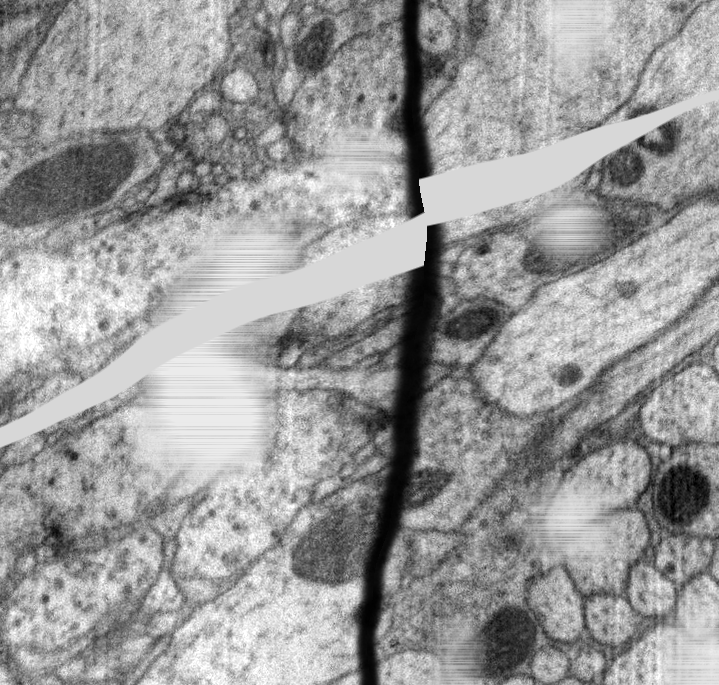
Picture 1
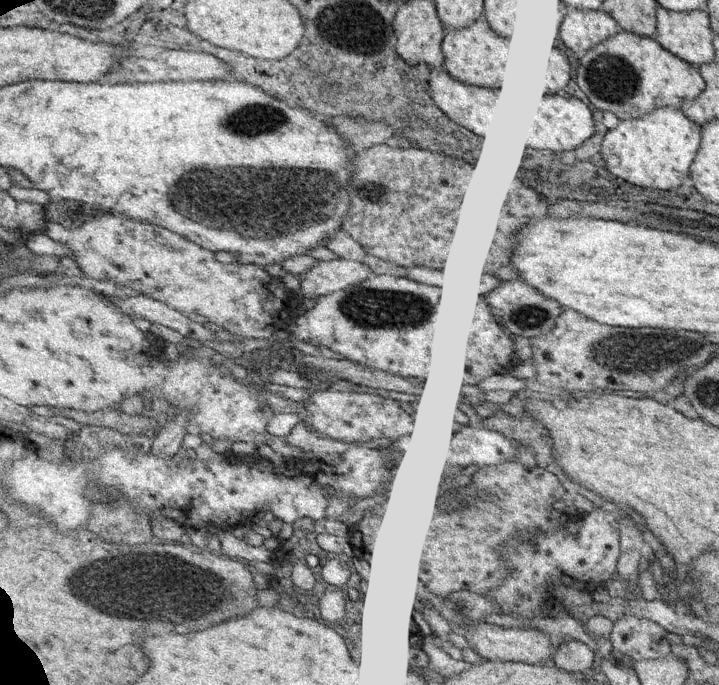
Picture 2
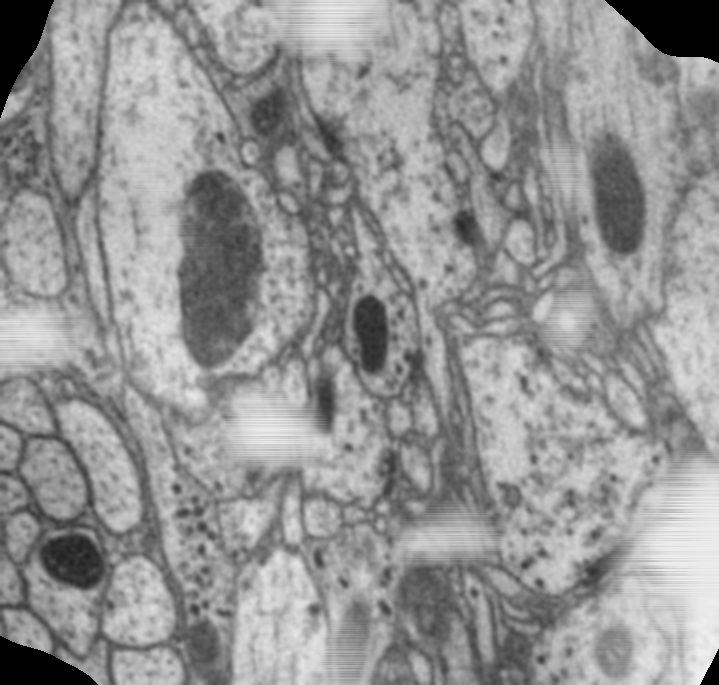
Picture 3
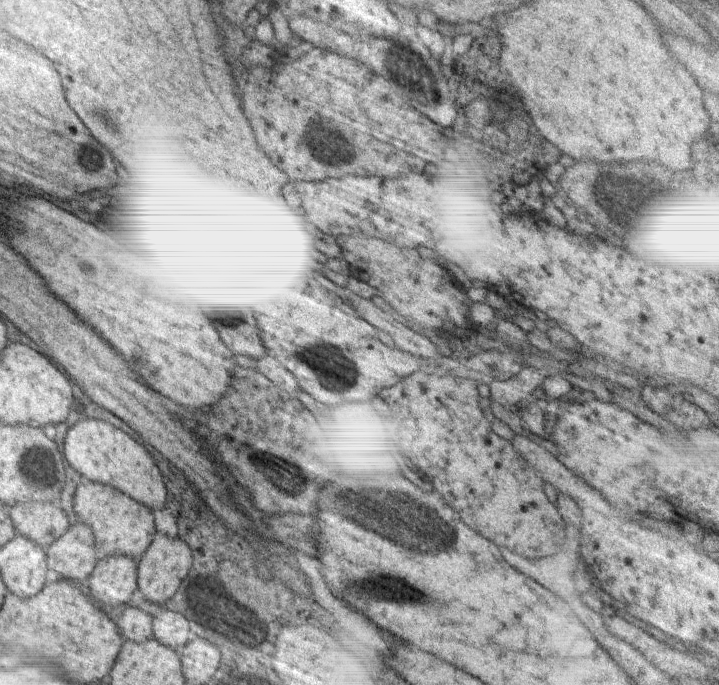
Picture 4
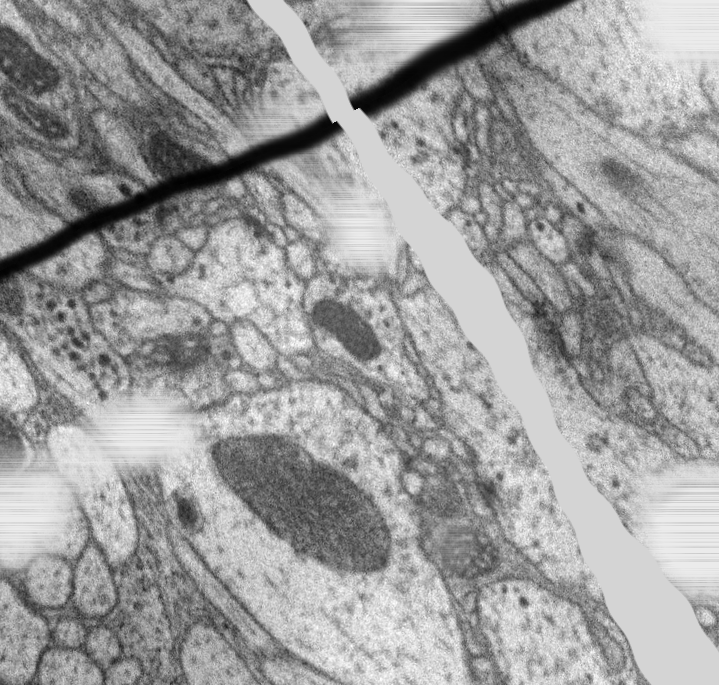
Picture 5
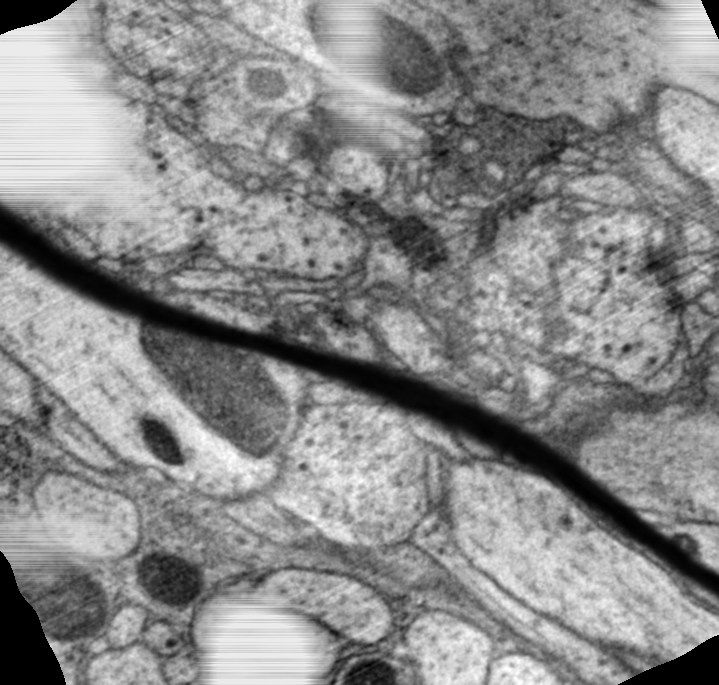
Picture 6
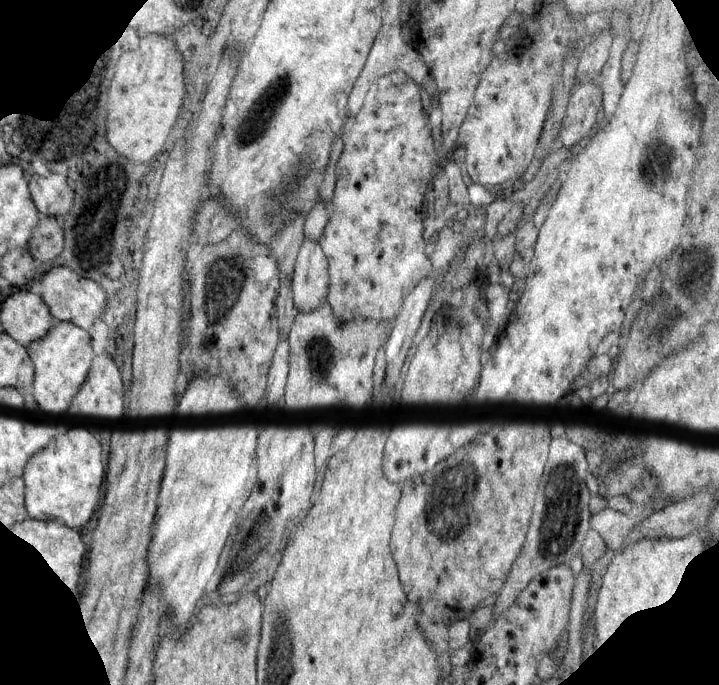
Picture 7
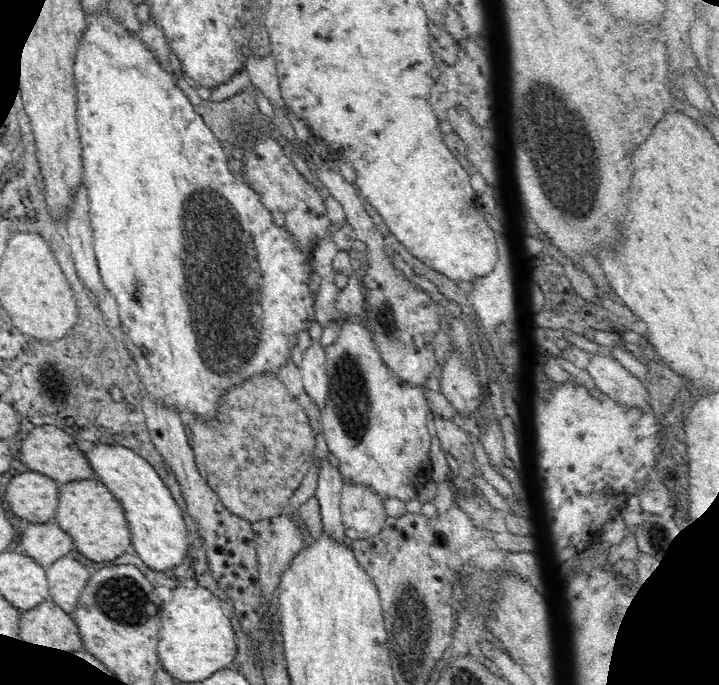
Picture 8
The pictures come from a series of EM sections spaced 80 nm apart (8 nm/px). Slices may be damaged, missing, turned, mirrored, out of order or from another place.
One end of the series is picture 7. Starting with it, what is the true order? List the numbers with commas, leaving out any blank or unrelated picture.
7, 4, 1, 2, 6, 8, 3, 5

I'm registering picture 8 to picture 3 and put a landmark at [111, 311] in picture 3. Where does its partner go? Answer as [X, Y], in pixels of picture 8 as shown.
[121, 345]

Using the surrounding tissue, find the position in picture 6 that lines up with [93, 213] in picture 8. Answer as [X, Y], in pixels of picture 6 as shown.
[81, 420]

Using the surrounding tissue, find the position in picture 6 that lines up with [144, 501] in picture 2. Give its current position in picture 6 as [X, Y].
[296, 106]

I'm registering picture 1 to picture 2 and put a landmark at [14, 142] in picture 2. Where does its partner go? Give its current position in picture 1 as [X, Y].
[180, 682]

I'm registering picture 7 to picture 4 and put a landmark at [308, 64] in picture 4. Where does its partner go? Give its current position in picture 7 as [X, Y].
[476, 586]

